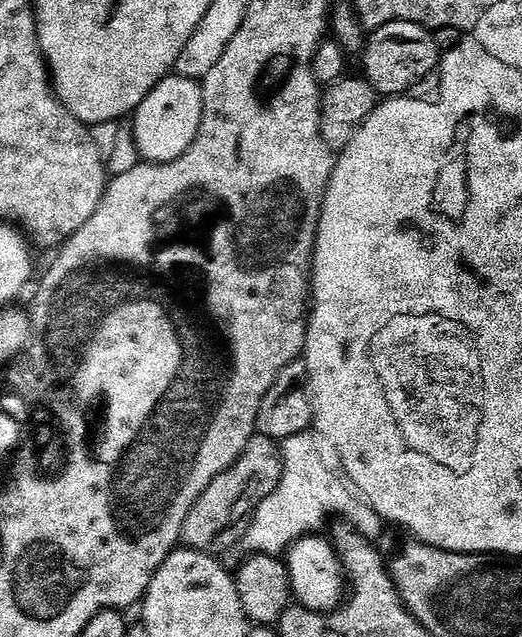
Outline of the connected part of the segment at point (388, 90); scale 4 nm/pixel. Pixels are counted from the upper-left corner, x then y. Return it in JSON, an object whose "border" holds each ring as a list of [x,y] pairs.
{"border":[[[401,22],[386,23],[374,29],[367,38],[361,59],[364,77],[379,94],[385,98],[394,98],[410,93],[411,88],[427,77],[441,62],[434,33],[423,24]]]}

